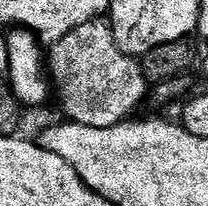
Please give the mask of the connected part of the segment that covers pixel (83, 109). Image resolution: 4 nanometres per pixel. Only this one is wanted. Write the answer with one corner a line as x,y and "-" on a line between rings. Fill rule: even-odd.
105,18
93,19
88,21
88,25
80,25
80,29
72,29
68,37
53,44
48,51
48,74
56,99
62,102
62,111
66,114
63,116
69,122
88,125
92,129
108,129
117,123
127,122
133,116
130,114
145,101
146,95
148,99
148,84
141,62
135,56
124,54
120,45
116,45
116,37

